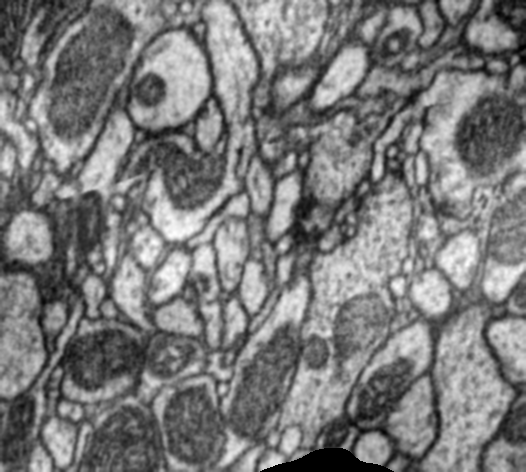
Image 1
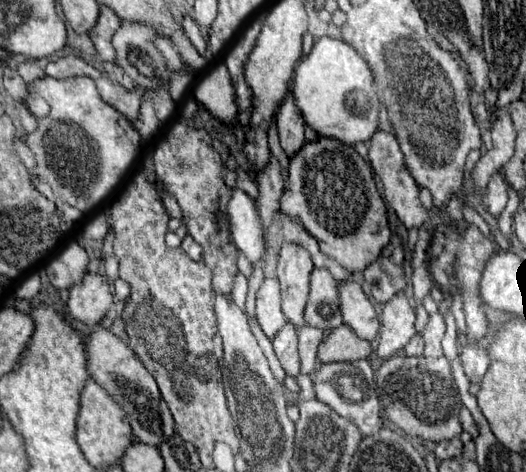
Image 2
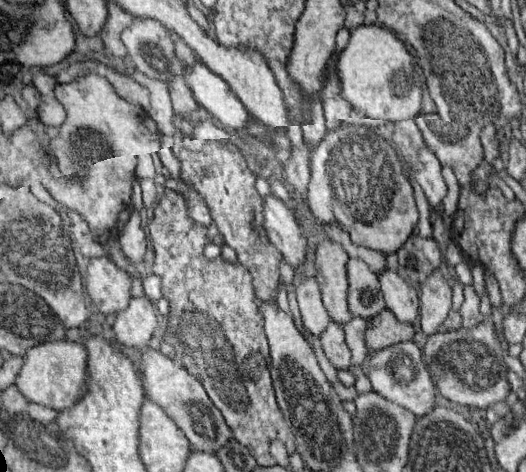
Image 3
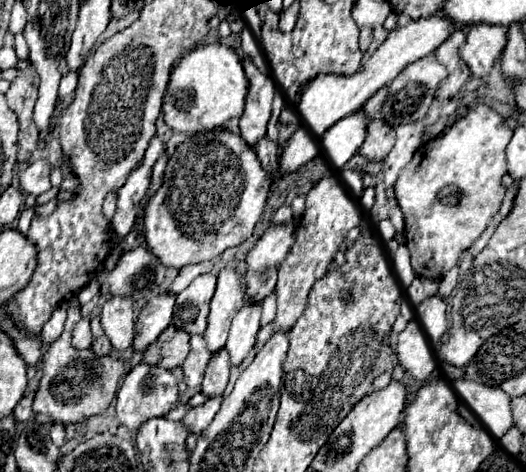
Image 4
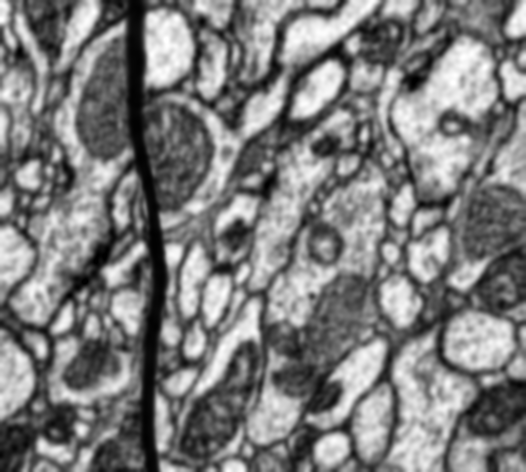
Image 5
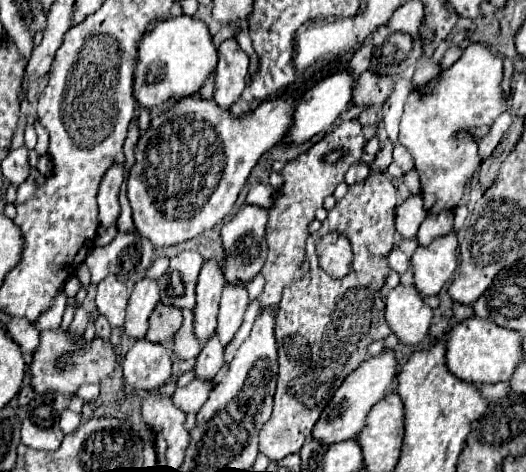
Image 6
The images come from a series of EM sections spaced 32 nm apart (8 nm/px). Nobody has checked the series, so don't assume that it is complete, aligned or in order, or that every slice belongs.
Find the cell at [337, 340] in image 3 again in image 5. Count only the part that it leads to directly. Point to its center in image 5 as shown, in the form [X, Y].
[195, 338]

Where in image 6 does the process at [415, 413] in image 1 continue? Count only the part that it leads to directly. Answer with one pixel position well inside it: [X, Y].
[381, 440]

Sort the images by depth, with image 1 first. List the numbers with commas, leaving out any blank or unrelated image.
1, 2, 3, 4, 5, 6

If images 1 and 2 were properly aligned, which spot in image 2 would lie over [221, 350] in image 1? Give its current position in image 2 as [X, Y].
[296, 372]

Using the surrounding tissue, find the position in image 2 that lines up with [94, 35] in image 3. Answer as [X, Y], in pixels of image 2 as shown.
[85, 33]

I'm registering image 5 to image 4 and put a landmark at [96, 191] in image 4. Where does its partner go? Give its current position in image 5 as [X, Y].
[91, 185]

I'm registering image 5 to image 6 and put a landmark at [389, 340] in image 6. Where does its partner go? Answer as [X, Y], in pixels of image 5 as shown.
[379, 329]

